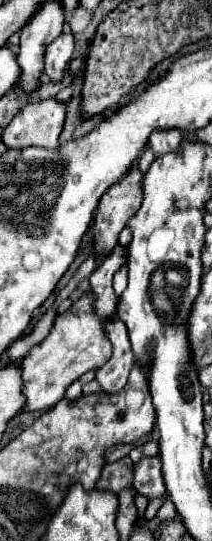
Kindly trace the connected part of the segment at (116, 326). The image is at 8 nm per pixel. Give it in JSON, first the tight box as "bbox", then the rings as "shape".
{"bbox":[95,318,135,394],"shape":[[[119,318],[107,320],[105,332],[107,332],[107,338],[111,340],[111,344],[113,344],[113,356],[105,366],[101,366],[95,372],[95,380],[99,380],[101,388],[107,394],[117,394],[127,384],[129,372],[135,364],[135,358],[133,358],[133,352],[131,352],[127,328],[123,326],[123,322]]]}

